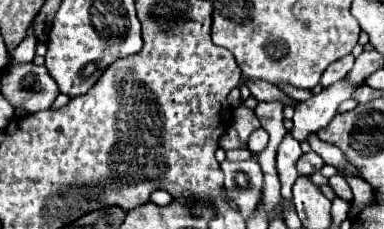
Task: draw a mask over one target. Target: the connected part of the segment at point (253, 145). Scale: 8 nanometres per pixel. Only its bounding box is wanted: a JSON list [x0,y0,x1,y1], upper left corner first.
[247,129,269,155]

